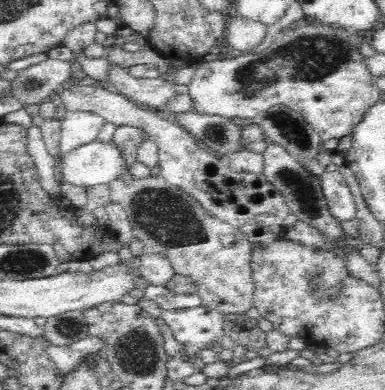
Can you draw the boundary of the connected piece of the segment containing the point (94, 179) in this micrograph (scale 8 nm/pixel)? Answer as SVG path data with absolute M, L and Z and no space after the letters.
M92 141L62 157L62 179L74 187L107 185L123 171L123 159L111 142Z

